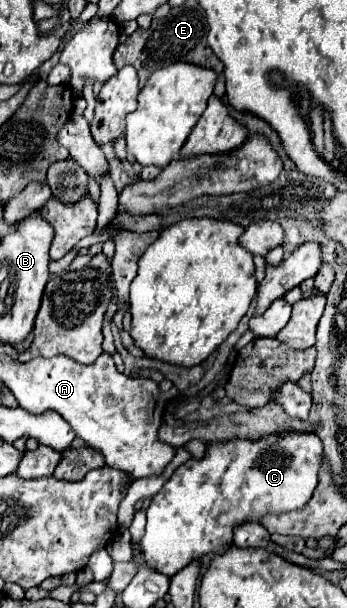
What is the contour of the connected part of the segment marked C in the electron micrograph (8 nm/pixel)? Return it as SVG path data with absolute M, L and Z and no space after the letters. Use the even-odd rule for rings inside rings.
M276 432L258 440L232 438L226 442L208 442L206 454L200 460L190 458L184 462L162 490L150 500L146 534L140 540L140 548L134 548L134 562L146 562L162 574L174 576L180 568L192 560L232 546L234 528L244 522L260 522L266 514L282 514L300 510L312 498L318 486L318 472L322 466L322 440L314 432Z

